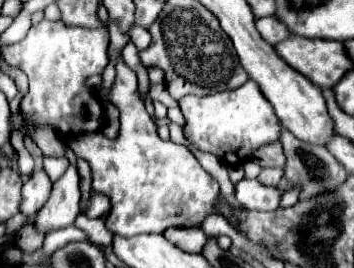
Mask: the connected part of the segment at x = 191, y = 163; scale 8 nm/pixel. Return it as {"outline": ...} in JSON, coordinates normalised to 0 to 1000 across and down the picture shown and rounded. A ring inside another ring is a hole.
{"outline":[[[342,190],[331,198],[325,257],[331,257],[331,287],[325,287],[325,317],[319,317],[319,332],[314,332],[314,384],[325,384],[331,399],[342,399],[342,481],[336,481],[336,511],[331,511],[325,526],[314,526],[314,519],[302,519],[291,496],[229,496],[229,504],[218,504],[218,511],[206,511],[206,519],[195,526],[195,549],[206,556],[206,571],[212,571],[223,593],[240,593],[240,601],[251,608],[251,623],[257,623],[257,668],[263,668],[263,683],[257,683],[263,705],[280,713],[280,720],[291,720],[291,728],[302,728],[302,735],[314,743],[314,795],[308,795],[308,810],[297,817],[302,854],[308,854],[314,869],[336,869],[336,877],[347,877],[347,884],[370,884],[370,877],[393,877],[393,869],[460,869],[472,847],[556,847],[556,840],[568,840],[568,825],[573,825],[590,795],[607,795],[607,743],[613,743],[613,728],[619,728],[619,683],[562,616],[562,601],[551,593],[551,578],[545,578],[523,541],[500,541],[500,534],[489,534],[483,519],[460,526],[460,519],[444,504],[444,466],[427,451],[427,437],[421,437],[421,422],[410,414],[410,392],[404,392],[404,377],[398,377],[398,362],[393,362],[387,280],[381,280],[376,257],[364,257],[364,250],[347,235]]]}

